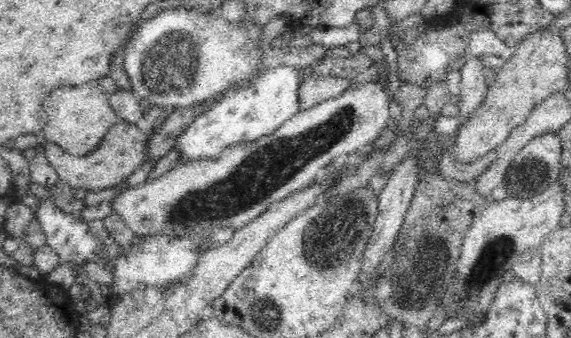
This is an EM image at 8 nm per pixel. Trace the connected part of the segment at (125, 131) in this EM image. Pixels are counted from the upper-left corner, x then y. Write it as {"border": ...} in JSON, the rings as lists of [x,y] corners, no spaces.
{"border":[[[119,121],[109,129],[106,137],[103,137],[101,145],[85,156],[68,154],[53,143],[43,143],[39,146],[39,150],[55,168],[58,179],[63,183],[68,183],[78,190],[98,191],[126,181],[137,167],[149,161],[149,139],[155,130],[156,127],[145,134],[137,128],[137,125]]]}

